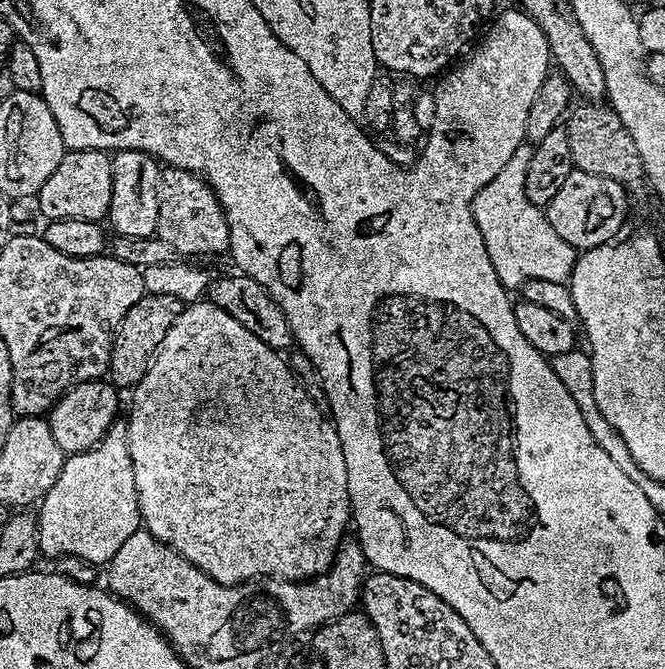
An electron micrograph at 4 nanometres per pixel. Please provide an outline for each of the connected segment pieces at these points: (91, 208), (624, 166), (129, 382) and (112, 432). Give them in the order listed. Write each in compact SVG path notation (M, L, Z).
M73 148L65 151L62 162L40 187L38 201L45 221L103 221L108 215L112 193L112 156L99 148Z
M600 102L578 104L567 113L566 123L563 125L570 138L573 169L594 174L598 178L610 178L625 186L641 183L644 180L642 154L638 154L638 146L634 146L634 138L630 138L630 130L622 126L622 118L618 118L612 107Z
M146 294L141 300L134 302L130 310L126 310L126 318L122 318L122 322L116 327L116 337L112 339L112 353L108 359L107 375L117 389L132 390L138 382L142 382L158 346L162 346L162 338L166 338L166 330L174 326L181 307L180 300L170 298L170 294Z
M117 422L88 452L73 452L65 459L58 482L39 501L40 550L45 557L77 556L97 566L107 565L118 554L118 546L141 527L138 494L134 482L134 466L130 462L128 425Z

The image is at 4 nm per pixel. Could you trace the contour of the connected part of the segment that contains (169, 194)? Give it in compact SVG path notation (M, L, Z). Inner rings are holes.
M165 167L161 171L158 182L158 222L155 236L166 242L166 246L170 246L173 253L184 258L216 256L219 252L229 251L228 223L224 211L203 176L181 168Z

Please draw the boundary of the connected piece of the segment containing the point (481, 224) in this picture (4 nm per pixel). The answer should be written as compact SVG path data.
M525 142L514 150L510 162L474 198L474 222L484 239L490 262L505 289L519 289L527 280L549 280L565 283L571 277L577 249L570 247L552 232L545 209L534 206L526 198L526 166L534 146Z

